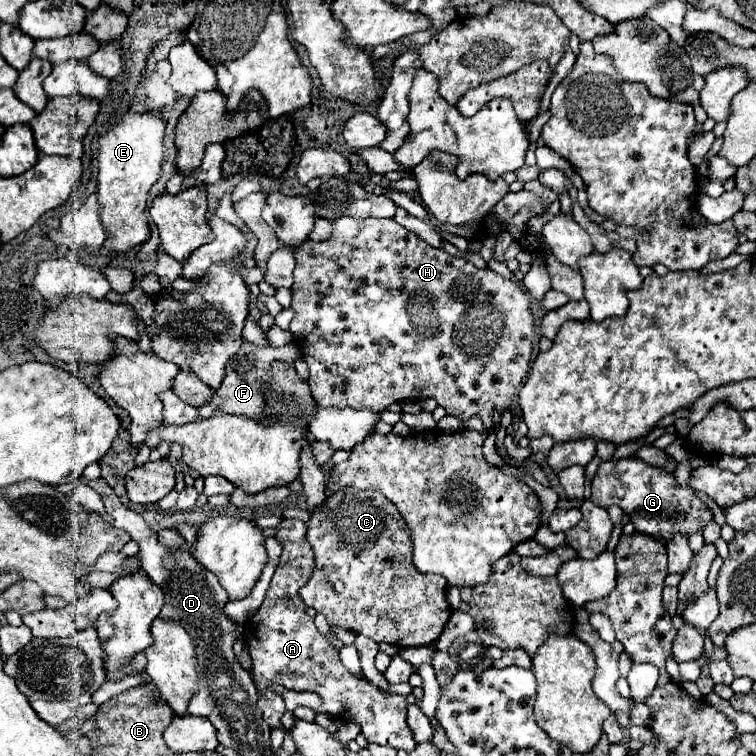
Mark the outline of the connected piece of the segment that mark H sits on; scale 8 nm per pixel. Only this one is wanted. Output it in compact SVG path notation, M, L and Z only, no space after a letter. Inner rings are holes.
M341 216L339 220L333 222L333 234L325 242L313 242L305 240L299 248L295 248L295 282L291 286L293 292L293 302L291 310L295 312L291 320L289 332L293 334L295 342L301 346L301 358L309 364L309 386L313 392L313 398L319 408L371 408L373 412L383 412L387 410L393 402L401 400L425 400L425 398L435 398L439 406L447 410L447 414L467 420L475 414L479 414L487 426L487 430L493 430L493 410L497 408L501 414L505 408L511 406L511 400L517 392L517 386L523 382L529 370L531 362L531 352L533 352L533 336L535 336L535 326L533 326L533 316L531 316L531 298L521 286L517 286L511 280L501 278L495 274L491 268L477 268L469 260L461 256L451 256L443 252L441 248L433 248L427 242L419 240L413 232L407 232L407 228L395 224L393 218L351 218L351 216Z

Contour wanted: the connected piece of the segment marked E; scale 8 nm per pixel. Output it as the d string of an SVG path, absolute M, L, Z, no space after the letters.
M133 112L125 114L107 134L99 140L99 218L105 228L105 248L127 252L141 246L149 238L149 224L145 216L147 194L151 186L159 180L161 160L163 160L163 130L161 112Z

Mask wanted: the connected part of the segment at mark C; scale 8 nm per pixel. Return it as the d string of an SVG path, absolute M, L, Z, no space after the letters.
M343 488L329 494L327 504L311 514L307 540L315 552L315 570L311 580L299 590L299 596L305 606L313 606L323 614L331 626L341 626L375 642L389 642L399 648L429 646L441 636L451 616L451 606L445 598L447 580L437 574L421 574L413 566L409 530L399 518L397 508L381 492Z

